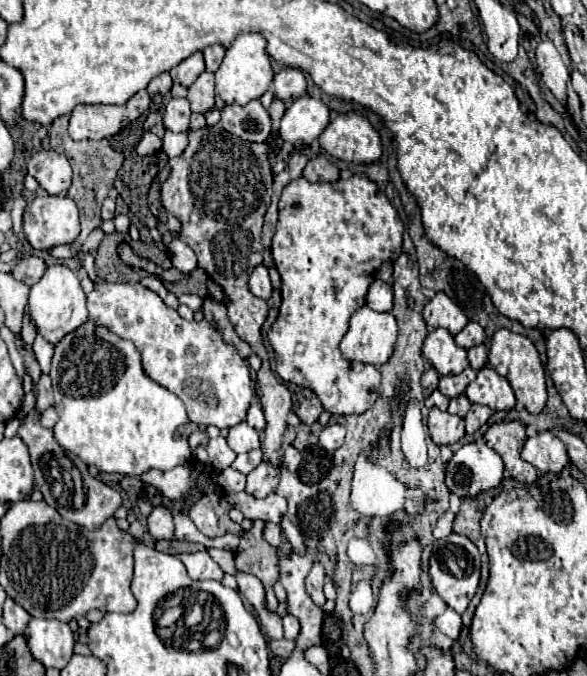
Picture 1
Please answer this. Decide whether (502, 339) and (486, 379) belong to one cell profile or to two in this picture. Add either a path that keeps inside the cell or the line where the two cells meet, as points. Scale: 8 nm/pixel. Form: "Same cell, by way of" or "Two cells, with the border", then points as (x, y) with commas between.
Two cells, with the border (489, 364), (490, 367), (493, 367), (502, 377), (505, 377), (510, 382), (518, 405)

